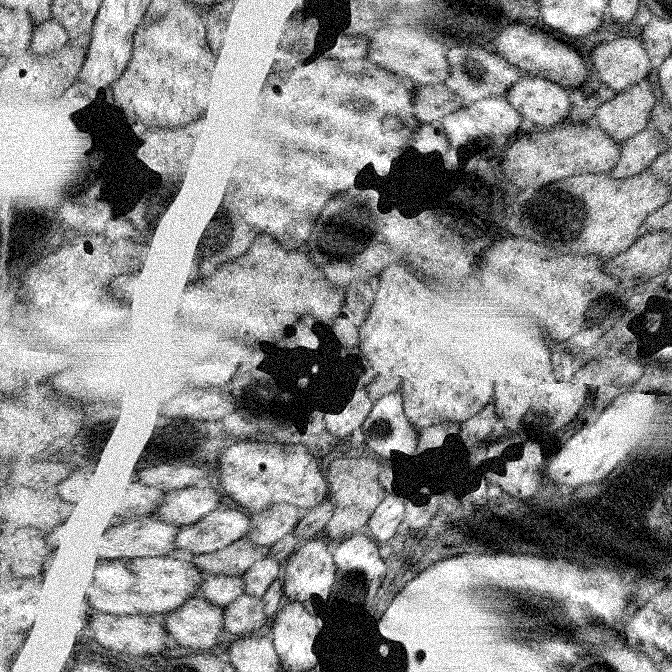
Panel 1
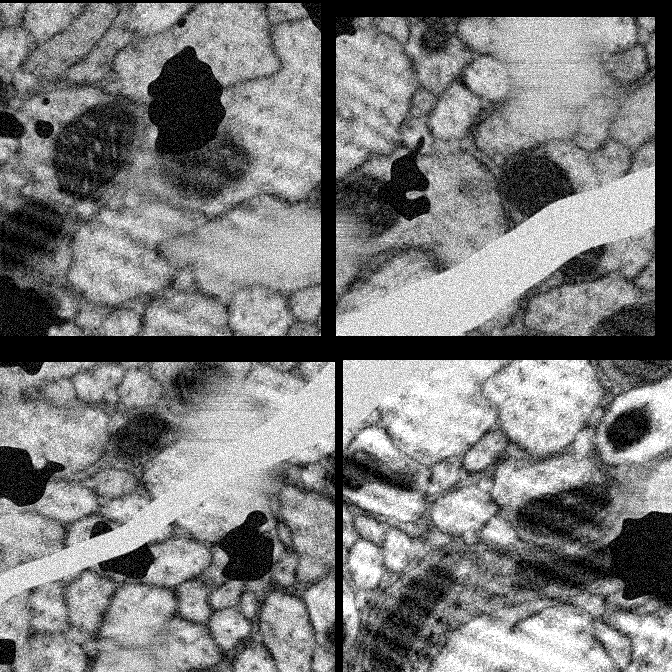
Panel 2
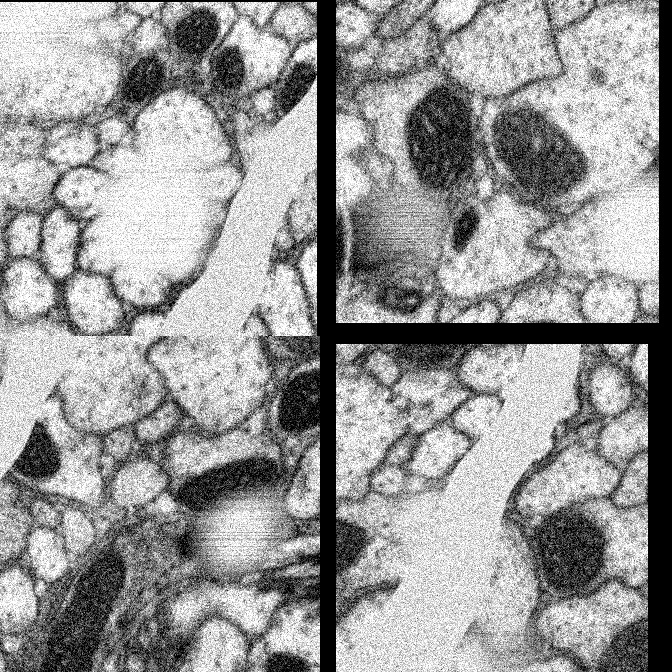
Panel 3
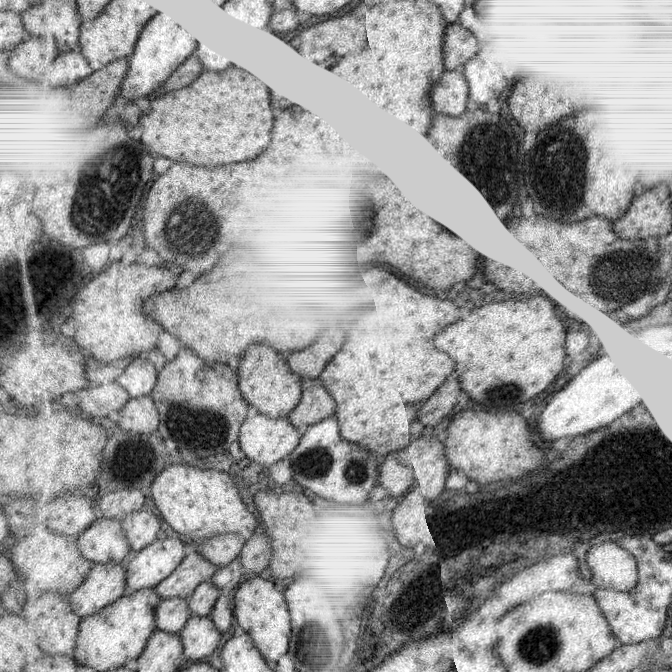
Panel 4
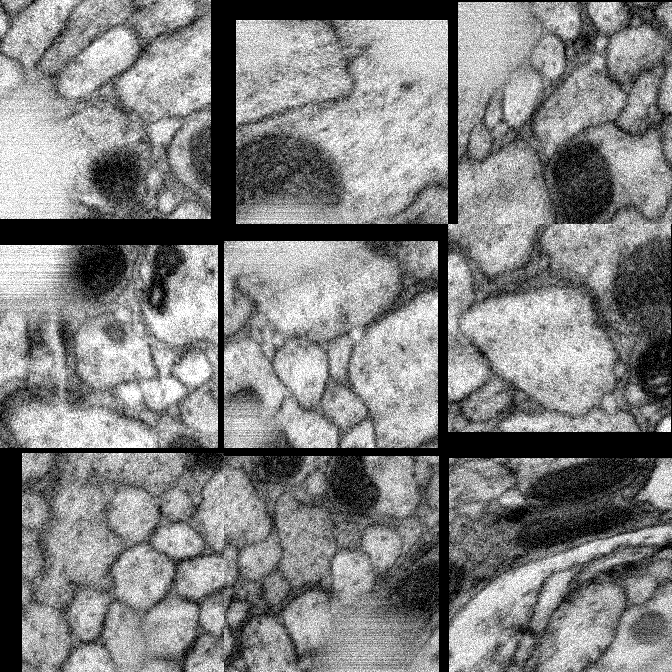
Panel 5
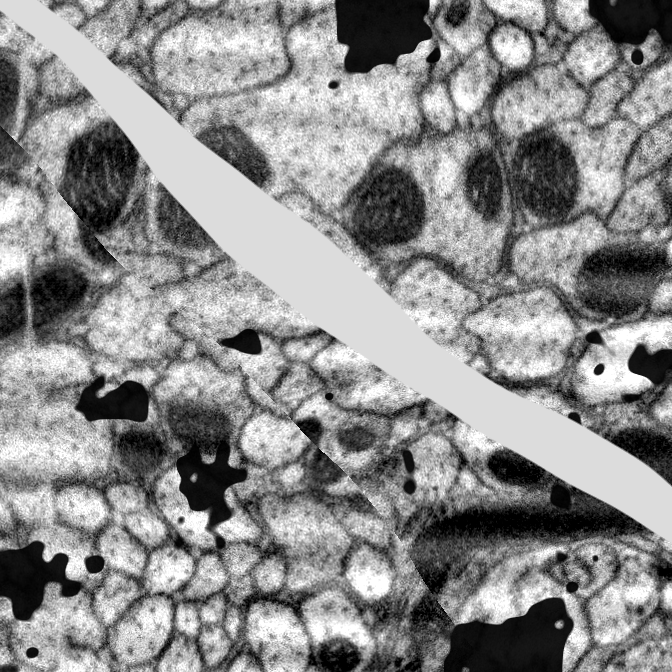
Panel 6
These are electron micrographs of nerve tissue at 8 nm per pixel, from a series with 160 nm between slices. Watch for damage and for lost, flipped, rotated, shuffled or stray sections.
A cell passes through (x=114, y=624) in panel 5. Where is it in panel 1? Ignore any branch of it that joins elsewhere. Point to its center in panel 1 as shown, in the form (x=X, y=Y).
(x=143, y=538)

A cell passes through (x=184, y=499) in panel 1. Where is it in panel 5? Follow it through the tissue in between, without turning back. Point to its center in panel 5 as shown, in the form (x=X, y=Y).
(x=178, y=541)

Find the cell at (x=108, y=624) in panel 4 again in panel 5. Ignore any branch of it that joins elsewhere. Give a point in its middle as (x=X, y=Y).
(x=171, y=629)

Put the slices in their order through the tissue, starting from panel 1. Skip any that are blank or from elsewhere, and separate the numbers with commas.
1, 4, 6, 2, 3, 5

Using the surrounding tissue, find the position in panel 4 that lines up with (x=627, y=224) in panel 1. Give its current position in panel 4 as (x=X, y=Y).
(x=615, y=185)

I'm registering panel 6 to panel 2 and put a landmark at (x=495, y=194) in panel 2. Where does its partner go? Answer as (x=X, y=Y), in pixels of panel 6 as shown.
(x=513, y=183)

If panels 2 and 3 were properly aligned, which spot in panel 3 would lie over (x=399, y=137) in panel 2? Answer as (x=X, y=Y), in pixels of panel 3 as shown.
(x=359, y=479)

